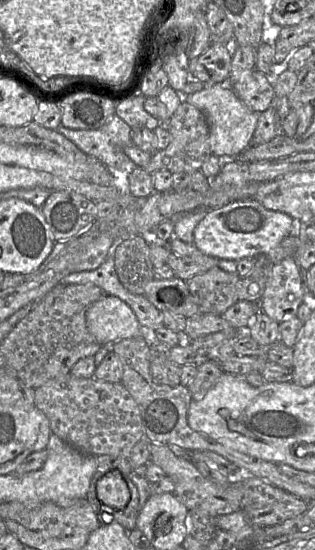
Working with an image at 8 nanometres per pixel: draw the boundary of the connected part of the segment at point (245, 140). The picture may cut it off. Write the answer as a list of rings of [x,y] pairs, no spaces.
[[[214,84],[187,96],[187,102],[202,111],[209,125],[211,152],[222,160],[237,160],[252,144],[258,115],[250,110],[226,84]]]

